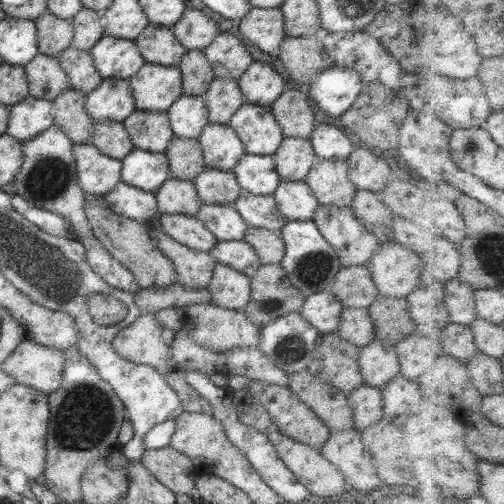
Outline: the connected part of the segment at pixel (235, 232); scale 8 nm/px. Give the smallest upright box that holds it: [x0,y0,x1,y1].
[193,204,248,241]

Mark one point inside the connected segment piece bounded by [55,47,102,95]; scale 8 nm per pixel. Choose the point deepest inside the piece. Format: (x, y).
(83, 77)

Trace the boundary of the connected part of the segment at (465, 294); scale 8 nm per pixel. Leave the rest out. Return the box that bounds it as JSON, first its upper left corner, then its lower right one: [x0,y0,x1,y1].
[444,278,478,325]

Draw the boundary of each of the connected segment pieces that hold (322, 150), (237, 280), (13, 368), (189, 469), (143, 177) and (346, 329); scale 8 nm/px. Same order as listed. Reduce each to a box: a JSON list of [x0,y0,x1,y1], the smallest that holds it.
[[307,120,353,158],[206,262,250,311],[3,340,64,395],[140,446,196,496],[120,148,171,194],[338,307,374,348]]

